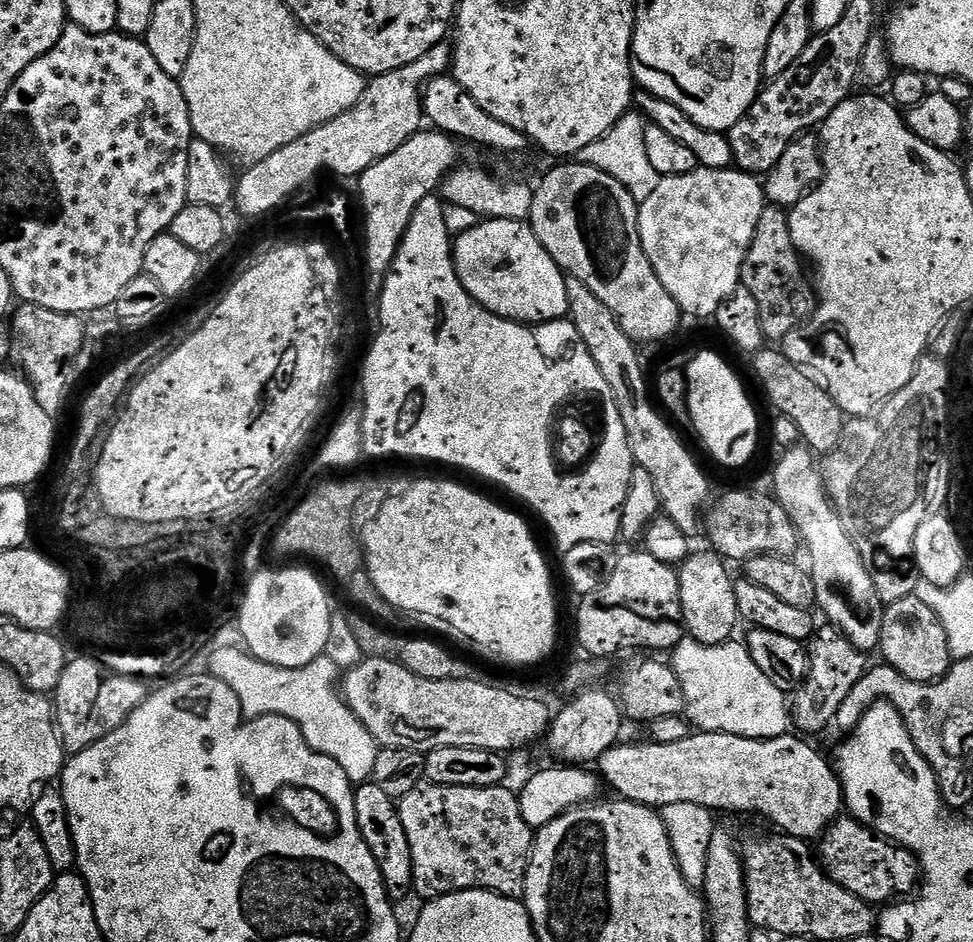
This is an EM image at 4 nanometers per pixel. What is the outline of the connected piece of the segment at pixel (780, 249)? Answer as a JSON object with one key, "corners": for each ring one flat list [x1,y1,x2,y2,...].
{"corners":[[766,206,762,218,758,218,758,230,754,230,754,242,750,242,740,275,741,285,750,290,754,302,758,302,765,341,783,342,786,334,801,327,814,311,814,292,809,281,808,284,804,281,804,268,800,263,802,257,790,238,788,212,783,208]]}

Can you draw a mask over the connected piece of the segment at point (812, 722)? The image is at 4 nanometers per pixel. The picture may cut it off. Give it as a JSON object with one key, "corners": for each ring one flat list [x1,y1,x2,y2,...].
{"corners":[[833,626,824,627,826,628,817,627,807,641,808,673,790,696,790,720,795,731,800,734,820,732,827,724,831,725,838,714,838,706,846,702,846,694,854,690,866,671,865,653,859,652,839,629]]}

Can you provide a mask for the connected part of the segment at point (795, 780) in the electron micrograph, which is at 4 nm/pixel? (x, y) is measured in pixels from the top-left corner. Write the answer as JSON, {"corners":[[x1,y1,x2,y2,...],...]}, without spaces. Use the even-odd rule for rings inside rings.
{"corners":[[697,731,682,738,682,742,669,744,621,742,601,754,598,769,600,768,599,775,603,783,607,787,609,784,619,799,632,800,637,806,694,802,716,814,757,812,758,815,765,816,770,823,777,824,780,827,777,829,781,833,812,842,823,836,828,831,829,825,836,823,844,808,844,792,840,789,839,777,829,761,827,764,804,740,807,739,796,734,785,734,769,740,755,740,728,733]]}

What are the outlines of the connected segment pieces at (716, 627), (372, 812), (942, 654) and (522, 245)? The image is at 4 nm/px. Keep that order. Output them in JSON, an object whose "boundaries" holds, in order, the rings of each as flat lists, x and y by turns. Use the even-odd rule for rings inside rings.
{"boundaries":[[[716,552,691,553,683,564,679,565,679,593,682,601,685,631,702,645,721,646,729,641,740,619,737,614,736,589,733,576,727,570,727,563]],[[367,783,355,789,354,818,358,822,358,830,370,846,370,854,374,854,374,862,378,862,378,870,384,879,384,889,388,898,399,902,412,887,412,859,410,858,410,842,406,839,406,829,402,826,402,818,397,801,385,794,377,784]],[[915,594,893,600,885,607,878,652,884,655,883,663,898,670,902,678,923,684,941,680,954,663,950,642,946,630,942,630,942,622,938,622,938,614]],[[490,220,476,222,473,228,455,237,452,261,458,278,467,292,487,312,518,324,546,324,568,315,566,274,546,254,534,234,531,223,523,220]]]}

